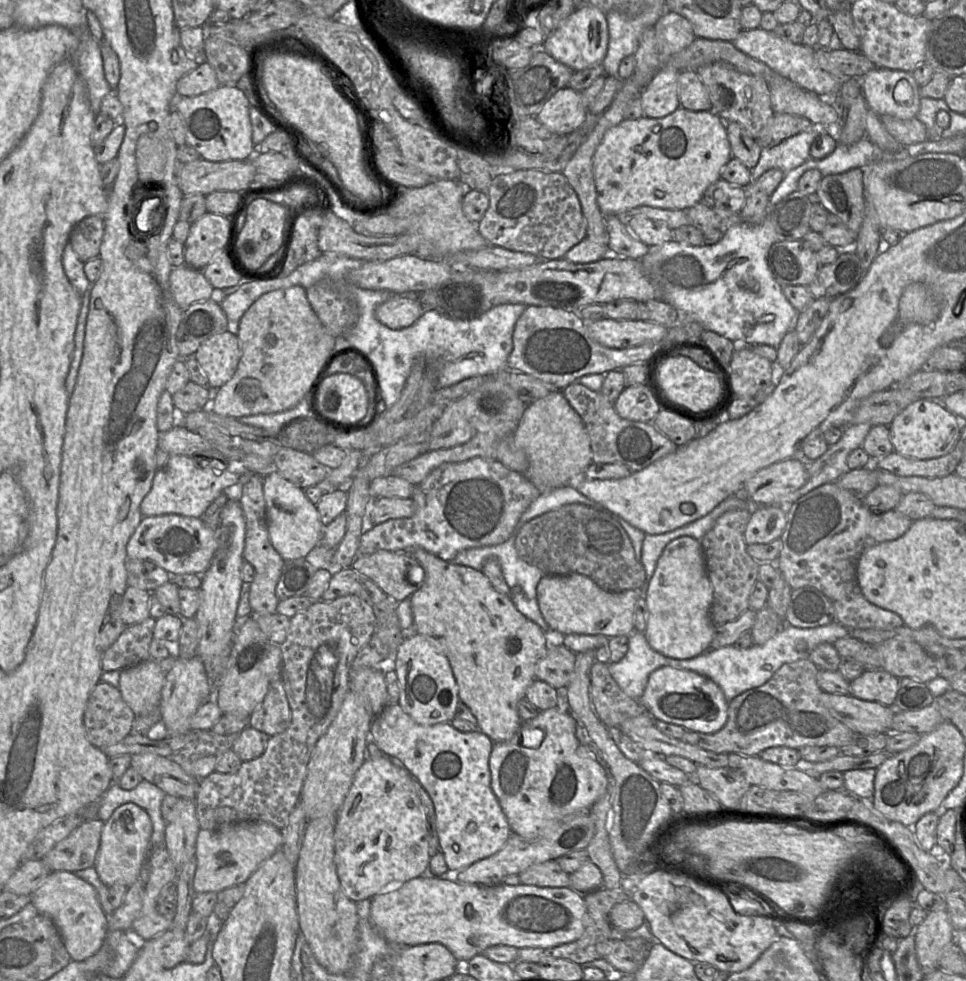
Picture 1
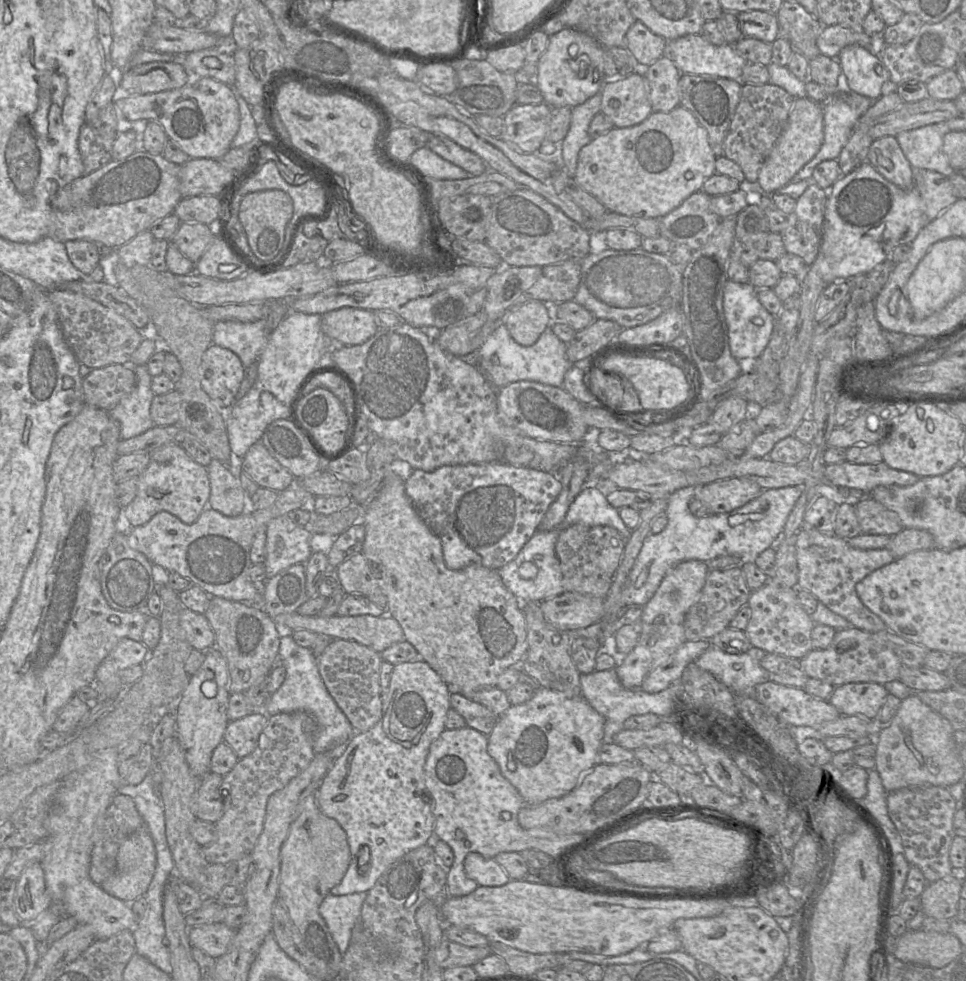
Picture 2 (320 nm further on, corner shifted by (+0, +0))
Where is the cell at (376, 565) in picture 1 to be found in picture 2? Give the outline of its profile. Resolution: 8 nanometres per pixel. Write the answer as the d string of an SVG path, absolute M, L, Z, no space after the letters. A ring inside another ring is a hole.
M362 552L344 560L334 571L335 577L346 594L367 597L378 607L387 609L387 597L373 574L373 567Z

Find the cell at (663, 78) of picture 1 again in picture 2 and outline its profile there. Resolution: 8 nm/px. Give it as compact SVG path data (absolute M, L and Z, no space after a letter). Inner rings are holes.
M637 73L616 82L604 83L601 91L601 113L611 120L615 128L638 125L653 112L646 79Z

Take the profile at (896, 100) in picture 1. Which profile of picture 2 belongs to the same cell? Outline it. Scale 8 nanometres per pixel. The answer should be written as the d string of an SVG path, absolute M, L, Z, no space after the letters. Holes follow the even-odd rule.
M859 45L844 47L838 55L838 63L849 90L874 101L882 96L883 85L890 81L884 63Z

